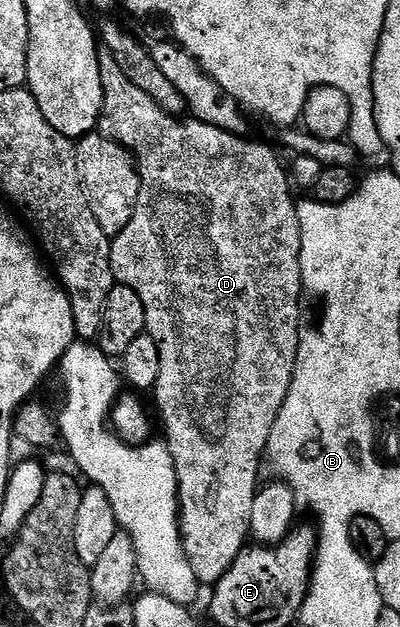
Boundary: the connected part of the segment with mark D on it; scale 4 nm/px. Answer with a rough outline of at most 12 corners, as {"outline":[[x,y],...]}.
{"outline":[[101,50],[113,236],[199,584],[251,538],[298,364],[298,203],[266,145]]}

